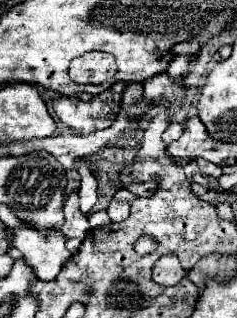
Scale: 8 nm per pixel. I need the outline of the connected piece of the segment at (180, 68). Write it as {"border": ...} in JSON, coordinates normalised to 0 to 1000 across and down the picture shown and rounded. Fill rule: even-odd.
{"border":[[[747,173],[747,179],[722,192],[722,211],[705,217],[705,230],[722,230],[722,248],[772,261],[772,242],[806,223],[797,198],[806,198],[806,192],[797,192],[789,179],[755,179],[755,173]]]}

